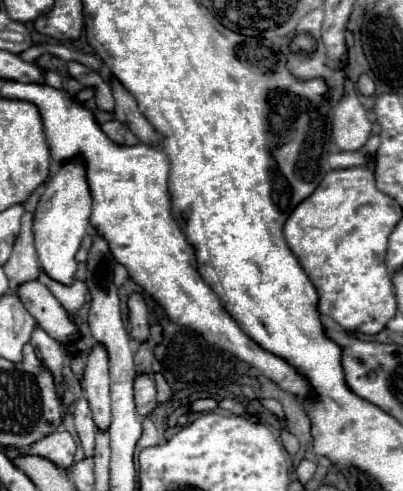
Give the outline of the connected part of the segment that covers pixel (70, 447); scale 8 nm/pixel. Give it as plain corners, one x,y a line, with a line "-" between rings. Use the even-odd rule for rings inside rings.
56,431
52,435
40,439
38,443
30,445
24,453
44,457
44,459
52,461
54,465
68,469
74,463
74,451
76,451
76,443
74,443
72,435
68,431

